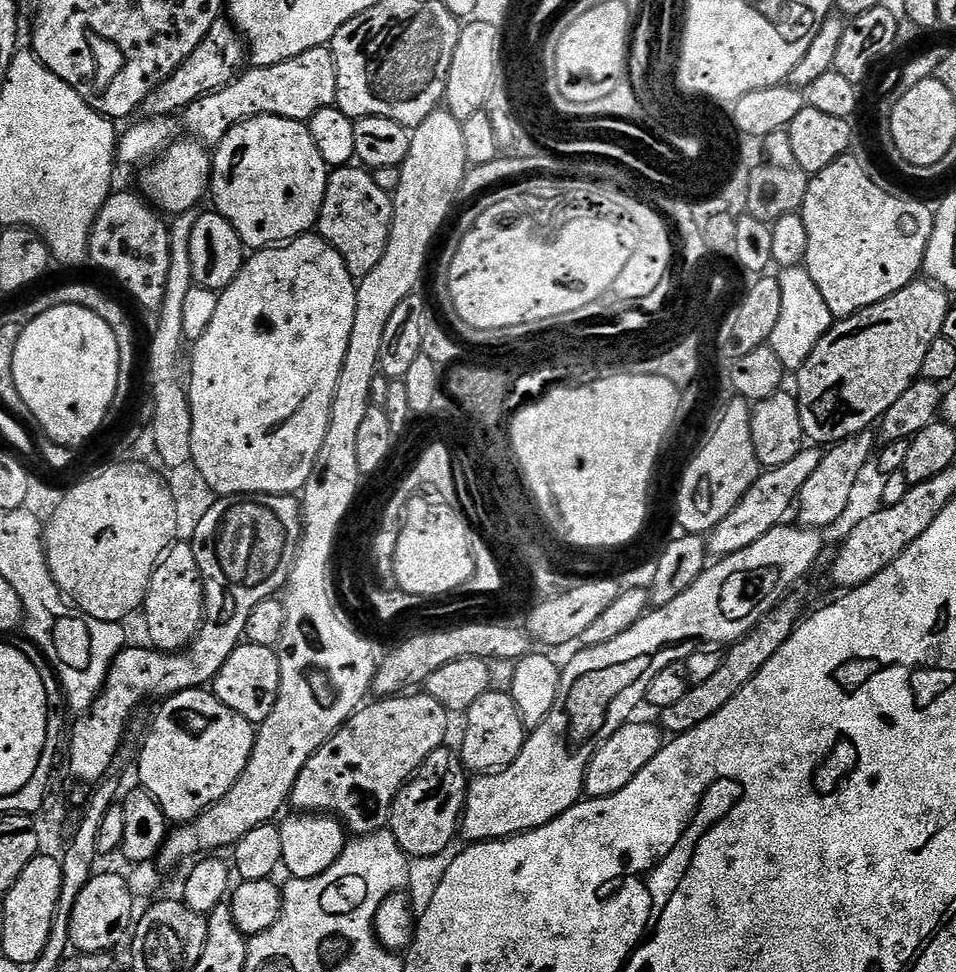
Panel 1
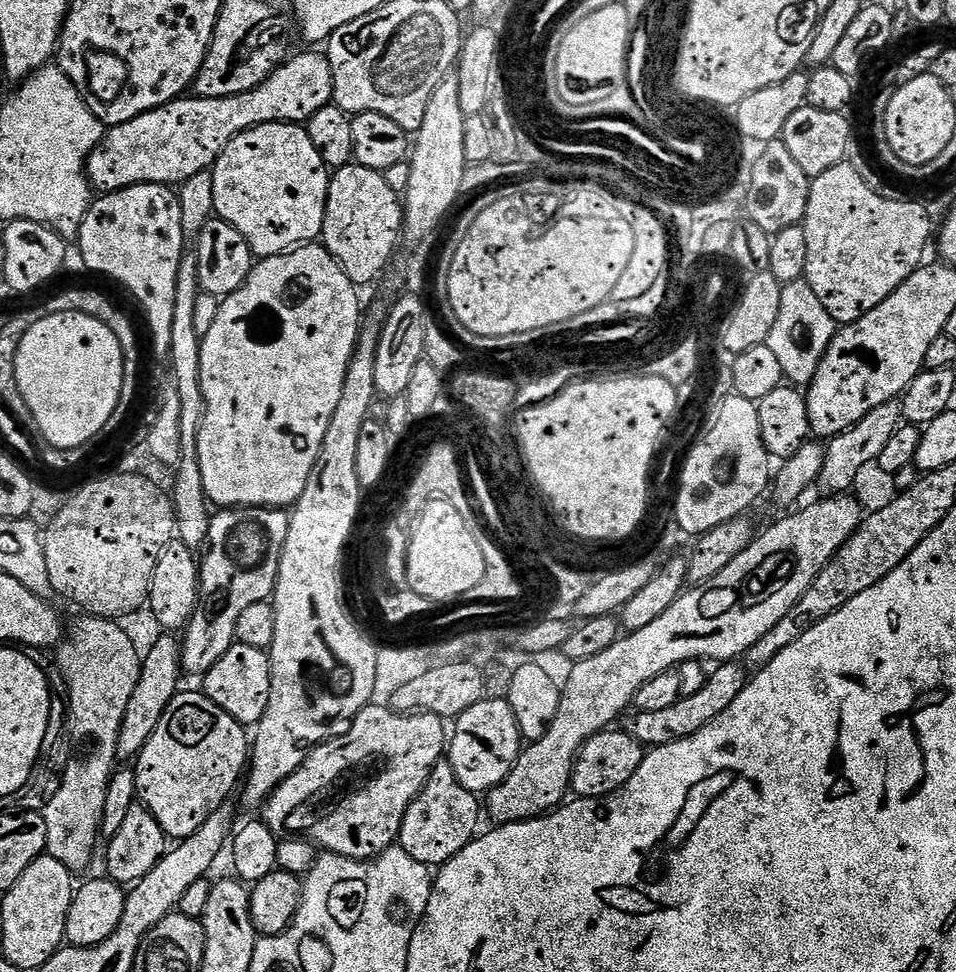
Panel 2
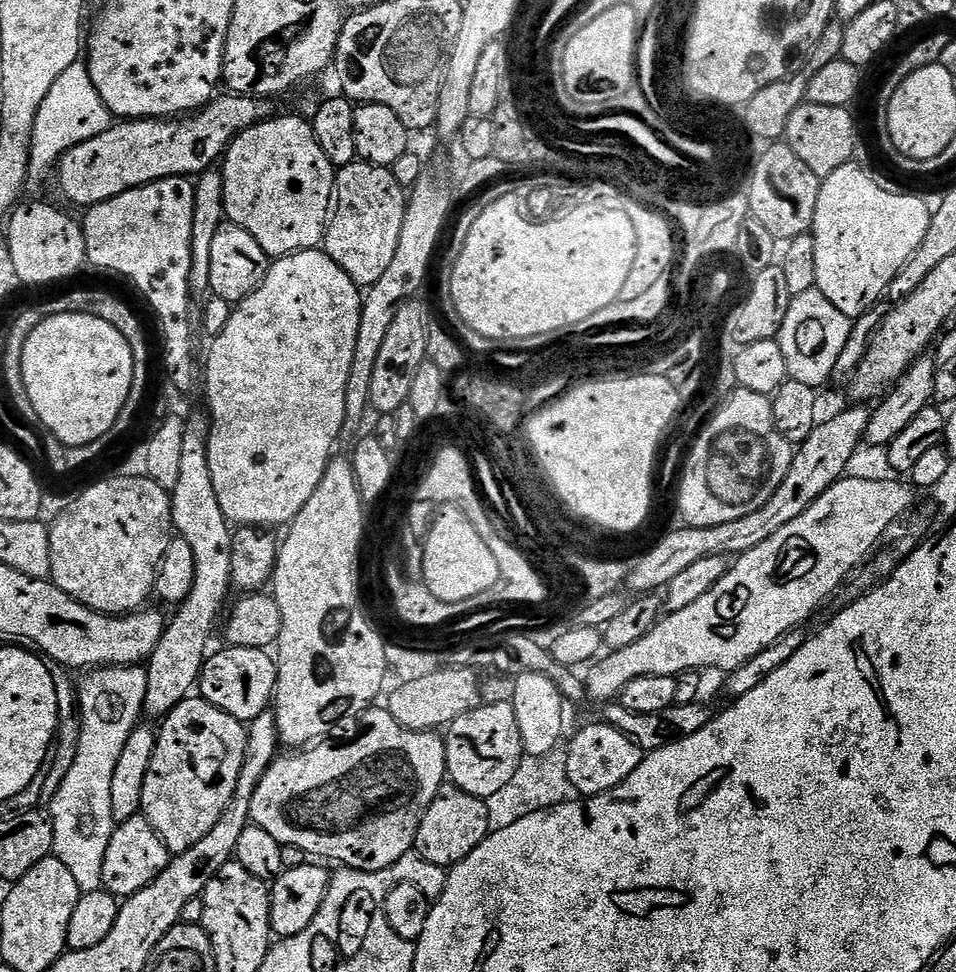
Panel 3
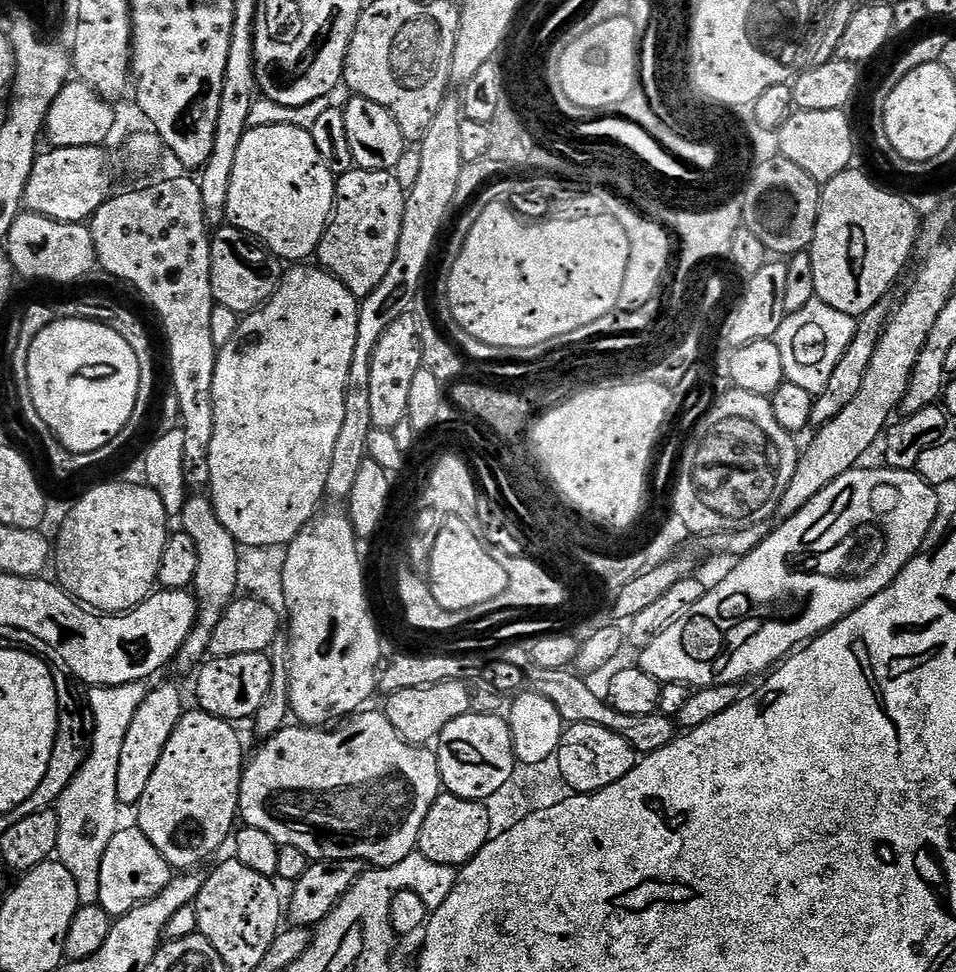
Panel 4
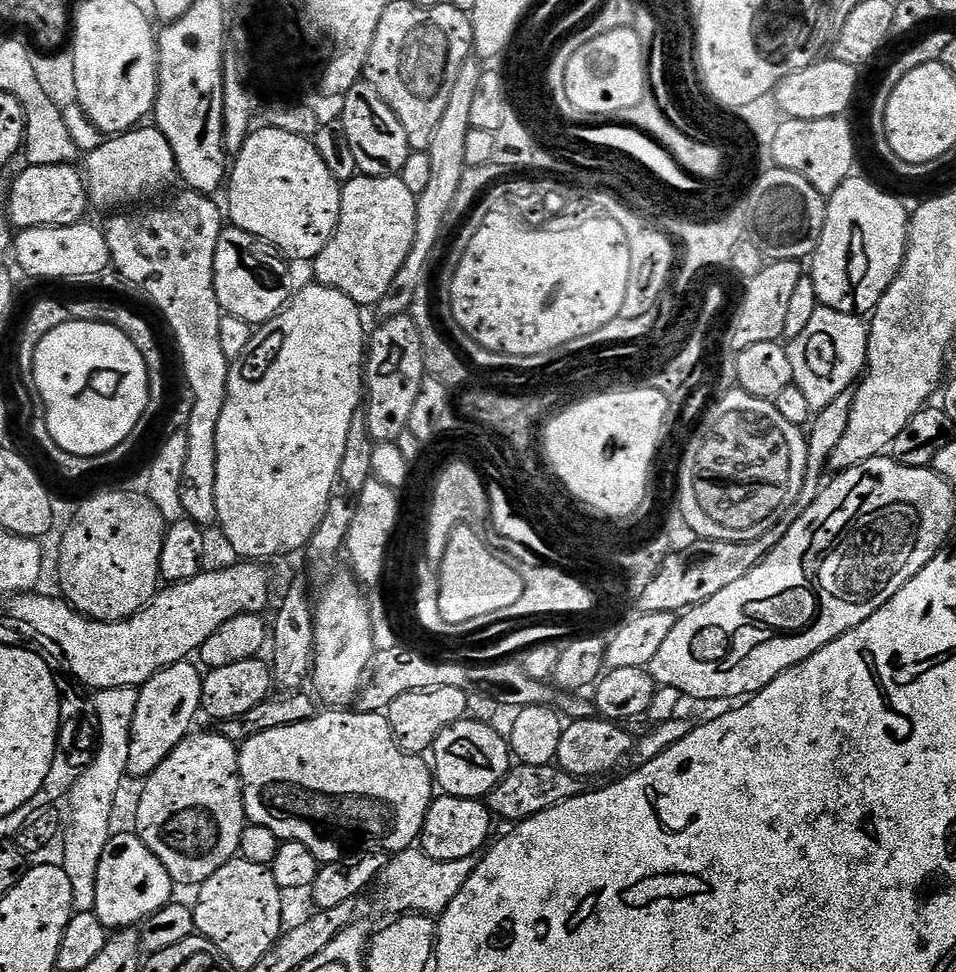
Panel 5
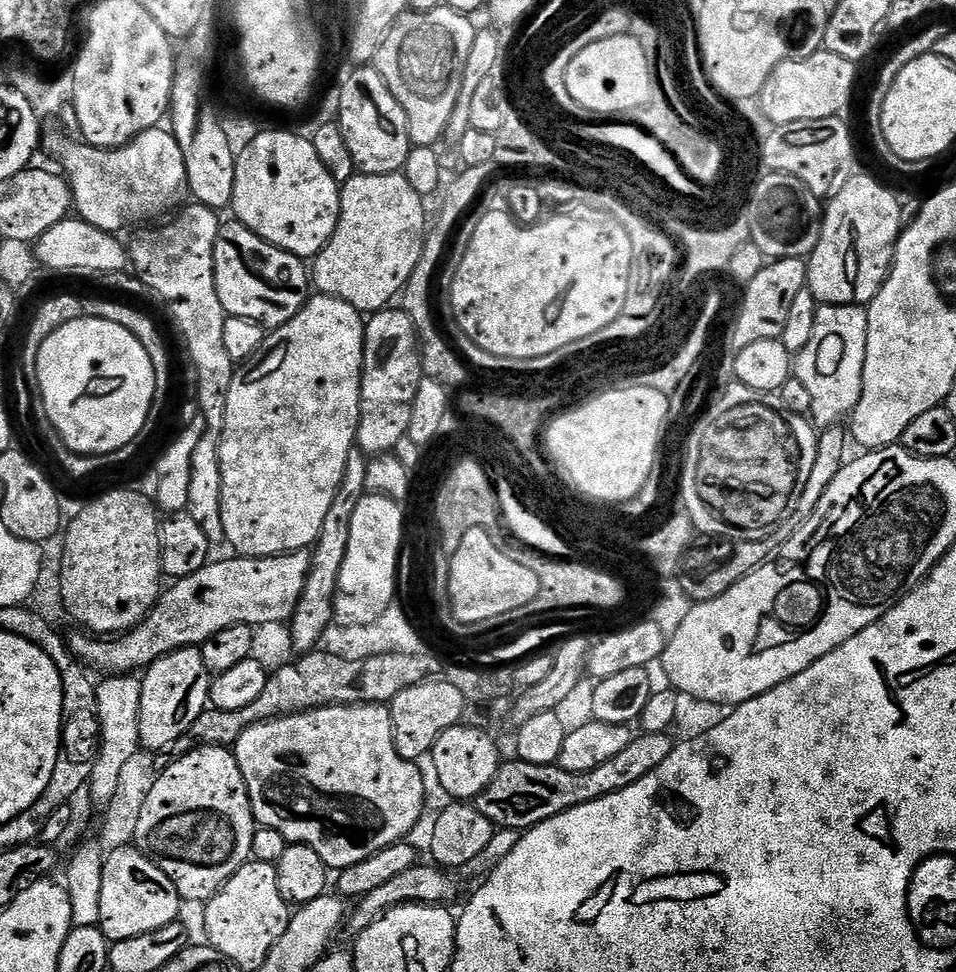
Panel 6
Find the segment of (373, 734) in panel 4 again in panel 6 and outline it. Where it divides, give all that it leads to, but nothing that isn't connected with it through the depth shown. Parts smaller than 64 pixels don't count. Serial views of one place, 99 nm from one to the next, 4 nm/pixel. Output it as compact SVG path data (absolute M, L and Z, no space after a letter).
M329 704L326 708L312 708L309 712L293 712L291 716L279 716L277 720L267 720L250 726L234 745L234 755L242 770L246 790L250 798L252 813L257 825L270 830L278 830L288 839L289 844L310 846L326 862L329 870L349 868L391 844L399 844L412 832L412 827L424 812L424 776L420 773L419 763L402 758L394 746L392 733L392 709L382 704Z

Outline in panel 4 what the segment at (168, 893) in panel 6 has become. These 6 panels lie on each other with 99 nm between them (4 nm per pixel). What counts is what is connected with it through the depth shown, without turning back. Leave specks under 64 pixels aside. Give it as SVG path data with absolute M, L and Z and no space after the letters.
M121 826L116 829L114 838L110 838L110 846L106 846L106 854L102 854L102 870L100 871L100 885L98 886L98 903L108 915L119 918L134 910L139 904L144 904L166 890L172 880L174 869L162 858L162 854L142 834L138 826Z

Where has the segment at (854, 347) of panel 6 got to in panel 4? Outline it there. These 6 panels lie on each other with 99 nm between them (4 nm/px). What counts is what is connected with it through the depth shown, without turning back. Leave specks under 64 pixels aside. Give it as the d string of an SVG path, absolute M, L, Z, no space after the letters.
M811 300L802 310L789 312L774 337L778 350L782 350L784 379L794 386L810 390L813 398L821 396L833 377L834 368L854 338L857 317L842 314L834 306L826 306L821 300Z

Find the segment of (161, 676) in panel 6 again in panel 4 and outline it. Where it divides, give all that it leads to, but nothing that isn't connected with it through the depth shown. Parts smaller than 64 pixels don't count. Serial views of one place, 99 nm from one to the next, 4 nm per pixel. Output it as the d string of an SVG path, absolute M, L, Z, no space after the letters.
M172 684L153 687L142 706L138 706L138 714L134 714L130 730L126 730L126 743L122 745L122 759L118 762L118 798L121 805L139 805L150 783L150 774L154 774L154 766L158 766L158 758L162 758L162 750L166 742L170 742L170 734L174 734L174 726L178 726L185 711L184 700Z

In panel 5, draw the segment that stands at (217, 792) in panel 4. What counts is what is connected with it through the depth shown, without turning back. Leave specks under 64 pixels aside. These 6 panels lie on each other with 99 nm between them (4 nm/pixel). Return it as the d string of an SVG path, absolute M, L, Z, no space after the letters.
M219 731L216 732L200 732L190 734L183 740L177 748L170 753L162 762L162 766L158 766L152 775L143 781L140 789L141 798L138 802L138 816L136 835L142 838L142 842L146 842L146 846L150 846L150 850L158 858L158 862L162 862L162 866L166 866L166 870L170 874L173 885L193 884L199 886L206 882L206 878L210 878L210 874L215 874L218 870L222 870L222 866L226 866L226 862L237 859L240 843L242 842L242 834L246 827L246 817L244 815L244 790L240 782L240 758L238 748L233 741L228 740Z

